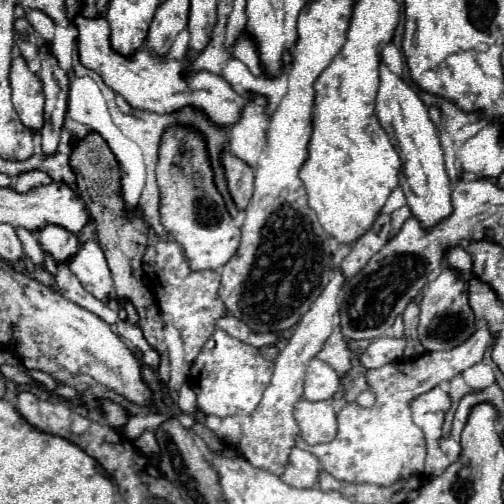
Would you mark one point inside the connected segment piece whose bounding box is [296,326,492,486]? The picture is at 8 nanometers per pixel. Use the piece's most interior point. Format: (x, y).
(382, 444)

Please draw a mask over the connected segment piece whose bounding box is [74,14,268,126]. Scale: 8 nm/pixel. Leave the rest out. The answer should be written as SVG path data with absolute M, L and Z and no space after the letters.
M78 14L74 18L74 26L78 28L78 56L82 66L94 70L108 88L112 88L116 94L124 96L126 102L132 108L138 110L150 110L156 114L172 114L184 106L194 106L196 110L202 110L210 122L216 126L232 126L242 118L244 108L254 102L258 106L266 106L268 98L254 94L252 98L238 94L222 76L212 72L192 72L186 74L184 60L170 60L166 56L158 56L148 52L146 48L140 48L134 56L126 58L112 50L108 36L110 28L104 16L96 18L84 18Z

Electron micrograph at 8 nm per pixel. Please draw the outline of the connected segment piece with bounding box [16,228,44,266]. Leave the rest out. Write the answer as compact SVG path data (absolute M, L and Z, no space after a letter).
M16 228L16 236L20 238L26 256L28 256L34 264L44 266L44 254L42 254L42 248L40 248L40 244L38 244L36 234L32 234L32 232L26 230L26 228Z

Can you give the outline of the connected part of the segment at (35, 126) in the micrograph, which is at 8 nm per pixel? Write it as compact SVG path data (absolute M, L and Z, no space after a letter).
M22 56L12 60L10 68L10 86L12 86L12 102L20 116L20 120L30 130L40 130L44 124L44 92L40 78L28 68Z

